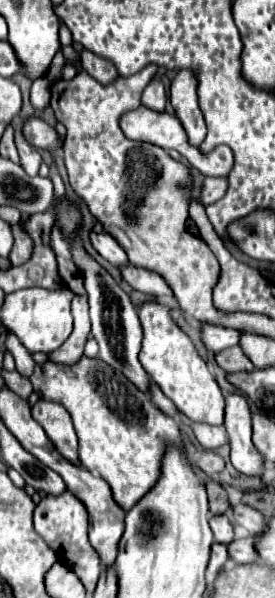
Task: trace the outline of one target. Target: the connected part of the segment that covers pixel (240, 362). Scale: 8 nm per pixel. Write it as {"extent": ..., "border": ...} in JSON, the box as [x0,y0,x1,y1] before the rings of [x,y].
{"extent":[216,346,254,372],"border":[[[234,346],[234,348],[228,348],[220,354],[216,354],[216,362],[226,372],[252,372],[254,370],[252,362],[244,356],[240,346]]]}

